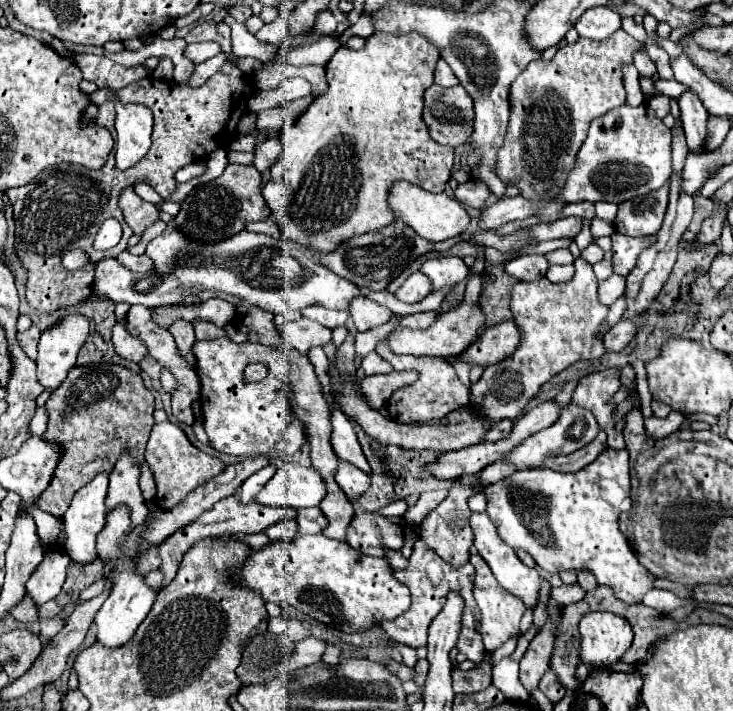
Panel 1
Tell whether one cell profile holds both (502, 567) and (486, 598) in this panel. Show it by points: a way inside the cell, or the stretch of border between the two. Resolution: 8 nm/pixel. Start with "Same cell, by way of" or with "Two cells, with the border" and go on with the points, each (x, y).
Two cells, with the border (478, 556), (481, 556), (491, 568), (501, 587), (518, 595), (526, 607)

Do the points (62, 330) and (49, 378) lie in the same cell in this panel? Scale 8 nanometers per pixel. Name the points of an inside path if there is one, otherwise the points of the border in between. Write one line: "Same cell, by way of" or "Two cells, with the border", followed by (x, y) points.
Same cell, by way of (56, 358), (58, 367)

